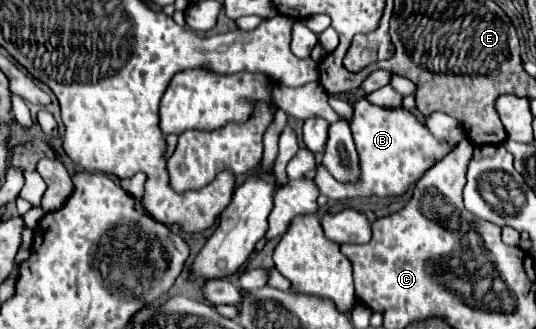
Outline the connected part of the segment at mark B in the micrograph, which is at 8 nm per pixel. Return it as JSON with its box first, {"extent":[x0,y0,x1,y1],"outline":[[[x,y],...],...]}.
{"extent":[313,99,453,201],"outline":[[[359,99],[353,103],[353,111],[351,131],[359,151],[359,179],[351,183],[339,183],[331,173],[327,173],[323,165],[317,165],[313,179],[319,193],[333,201],[353,197],[401,197],[425,175],[425,171],[429,171],[441,157],[453,151],[453,147],[449,147],[445,141],[433,137],[429,129],[405,107],[385,109]]]}

